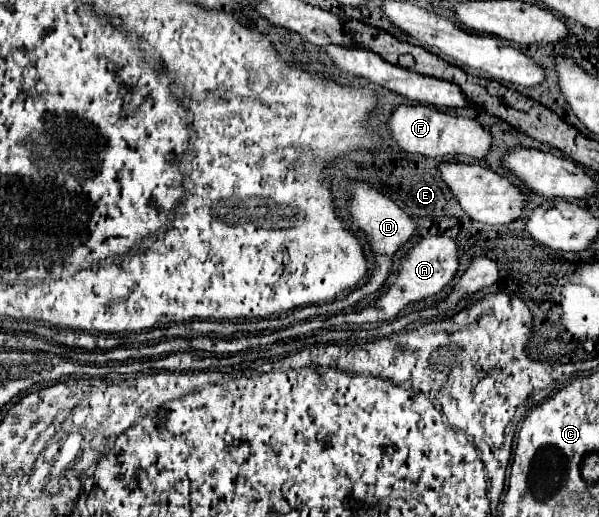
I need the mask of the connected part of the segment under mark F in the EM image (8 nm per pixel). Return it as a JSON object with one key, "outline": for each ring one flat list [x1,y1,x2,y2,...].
{"outline":[[416,105,416,107,398,107,388,123,390,131,394,133,394,139,398,145,408,153,420,153,426,157,454,157,454,155,466,155,474,159,486,159,490,147,492,147,492,135,486,131,480,121,462,117,462,115,450,115,442,113,434,107]]}

